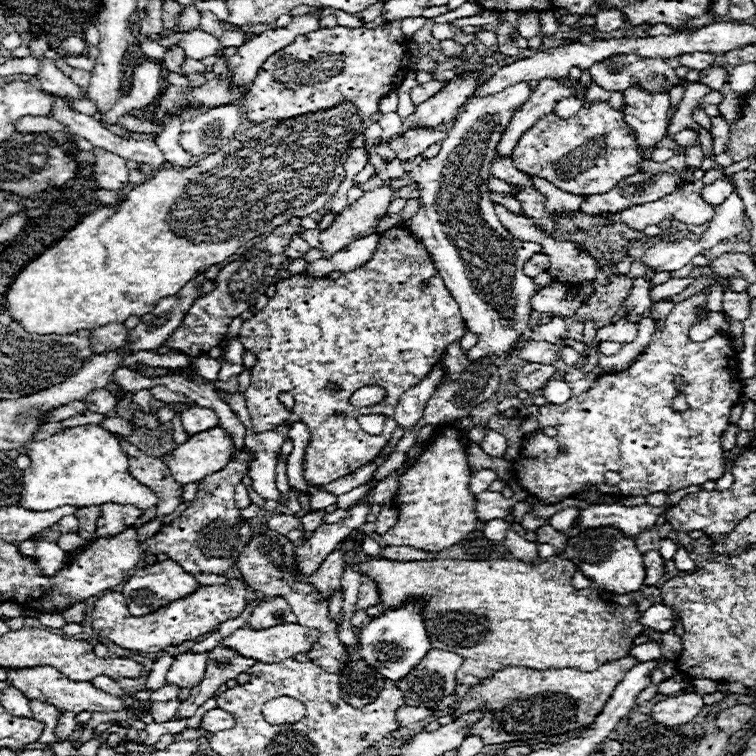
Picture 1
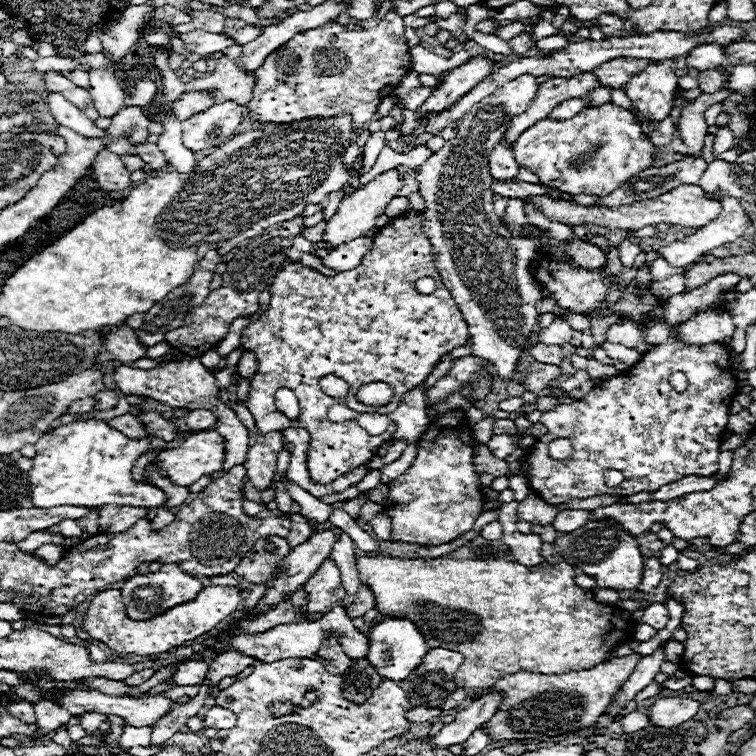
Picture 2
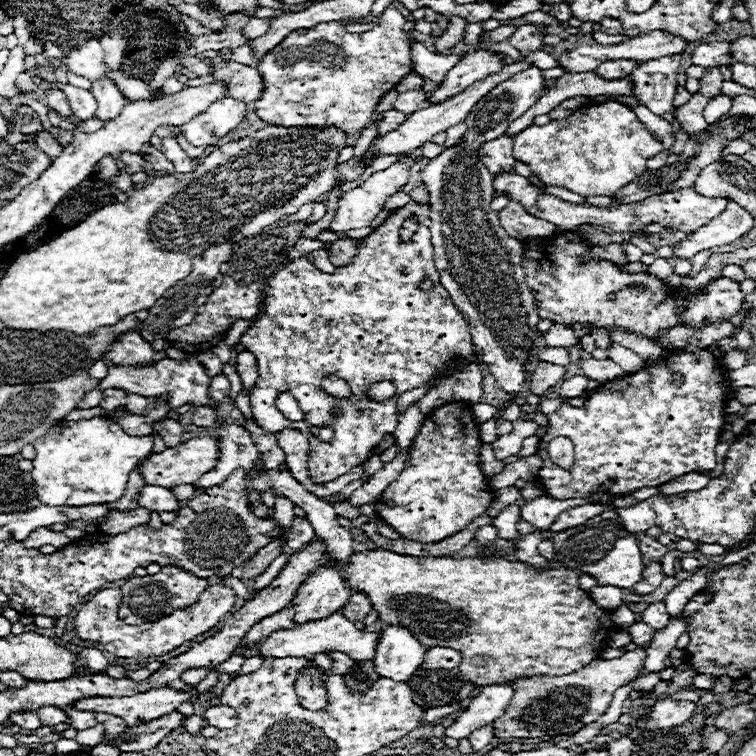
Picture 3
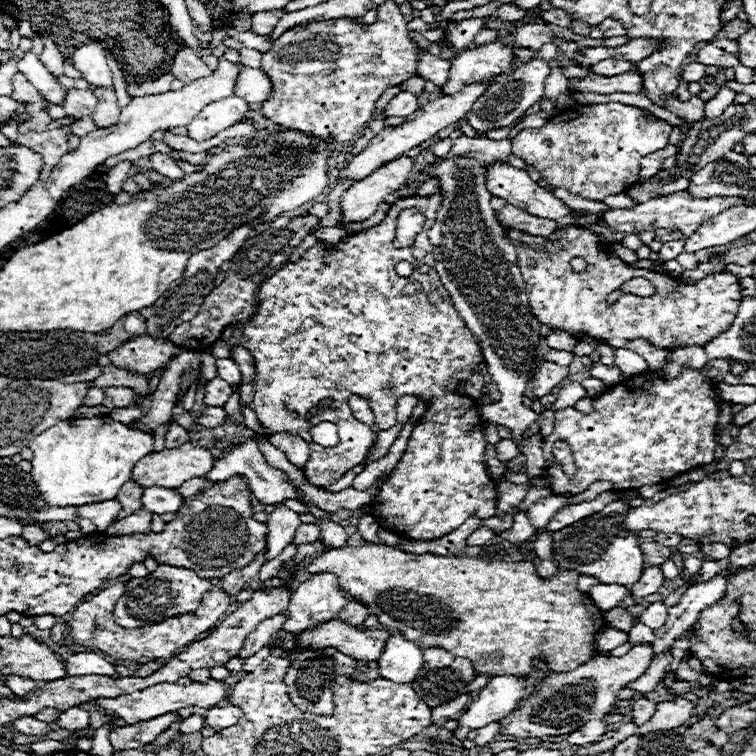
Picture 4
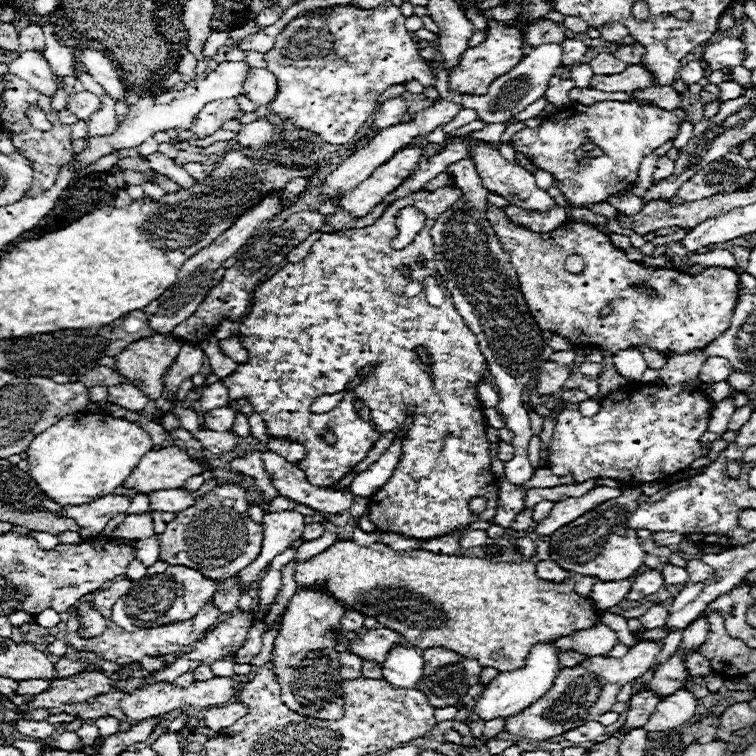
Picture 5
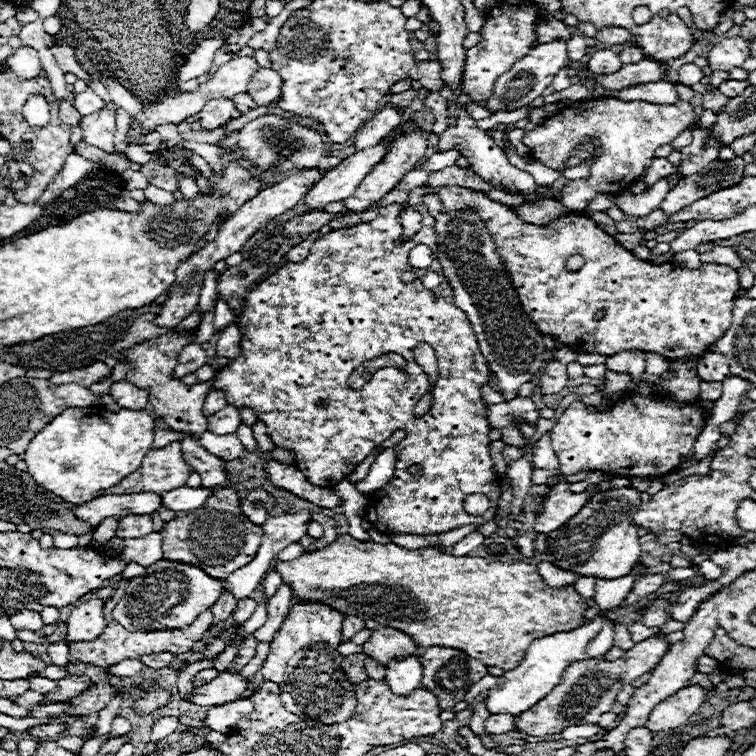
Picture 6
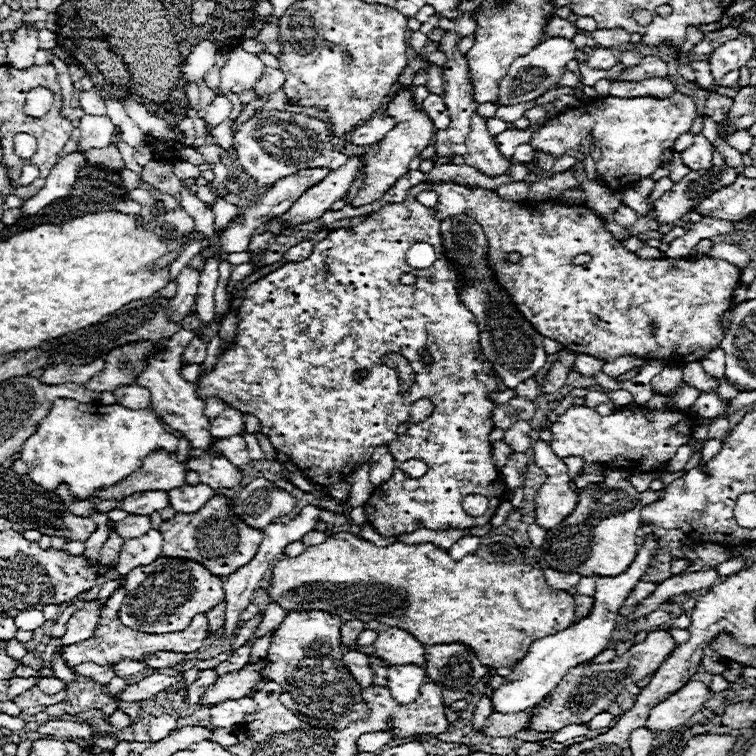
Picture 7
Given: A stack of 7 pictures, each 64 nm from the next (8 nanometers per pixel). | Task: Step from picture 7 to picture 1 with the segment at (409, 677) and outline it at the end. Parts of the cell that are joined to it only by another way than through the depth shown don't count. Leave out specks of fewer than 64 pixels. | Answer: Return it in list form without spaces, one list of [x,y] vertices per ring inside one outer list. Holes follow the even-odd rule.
[[[406,604],[394,610],[386,610],[382,616],[370,620],[358,634],[358,640],[362,644],[362,660],[366,664],[370,664],[372,668],[378,670],[378,674],[382,674],[388,680],[402,680],[402,676],[406,676],[408,672],[412,672],[420,660],[426,656],[426,652],[432,648],[424,622],[420,620],[422,612],[418,608],[418,604]]]

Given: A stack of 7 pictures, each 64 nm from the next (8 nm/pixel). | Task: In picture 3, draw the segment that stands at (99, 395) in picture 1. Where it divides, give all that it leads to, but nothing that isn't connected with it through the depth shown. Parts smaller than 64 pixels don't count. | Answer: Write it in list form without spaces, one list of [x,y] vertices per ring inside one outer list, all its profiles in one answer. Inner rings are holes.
[[[108,388],[108,390],[104,390],[104,398],[102,398],[100,406],[106,410],[116,410],[120,406],[126,406],[126,396],[128,396],[128,392],[124,392],[124,390]]]

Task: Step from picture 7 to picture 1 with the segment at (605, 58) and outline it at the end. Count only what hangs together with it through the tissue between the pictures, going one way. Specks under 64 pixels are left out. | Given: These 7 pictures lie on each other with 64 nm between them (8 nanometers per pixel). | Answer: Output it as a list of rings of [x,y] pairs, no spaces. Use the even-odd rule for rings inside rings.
[[[636,54],[610,56],[610,60],[596,64],[588,72],[598,86],[610,92],[624,92],[636,82],[648,84],[648,90],[656,92],[662,88],[664,78],[670,84],[676,84],[678,80],[674,68],[670,68],[662,58],[640,58]]]

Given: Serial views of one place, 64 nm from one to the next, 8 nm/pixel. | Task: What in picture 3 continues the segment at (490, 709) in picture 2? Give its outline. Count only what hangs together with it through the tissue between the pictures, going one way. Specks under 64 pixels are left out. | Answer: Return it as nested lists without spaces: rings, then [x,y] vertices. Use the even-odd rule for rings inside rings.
[[[508,682],[490,684],[480,688],[480,694],[470,700],[470,706],[456,718],[456,722],[446,728],[448,738],[468,738],[470,732],[476,728],[482,728],[486,724],[492,724],[498,716],[502,716],[514,698],[514,688]]]

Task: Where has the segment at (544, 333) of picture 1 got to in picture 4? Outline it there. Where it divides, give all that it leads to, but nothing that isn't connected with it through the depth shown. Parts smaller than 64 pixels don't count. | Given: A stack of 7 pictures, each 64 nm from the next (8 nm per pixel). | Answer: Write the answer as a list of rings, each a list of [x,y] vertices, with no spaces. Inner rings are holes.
[[[552,330],[548,336],[546,336],[546,344],[548,348],[554,348],[554,350],[568,350],[572,352],[574,346],[576,346],[576,338],[570,336],[568,332],[560,332],[560,330]]]

